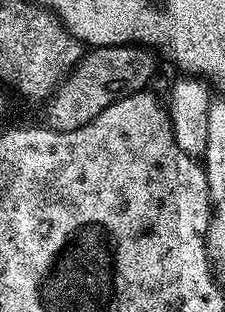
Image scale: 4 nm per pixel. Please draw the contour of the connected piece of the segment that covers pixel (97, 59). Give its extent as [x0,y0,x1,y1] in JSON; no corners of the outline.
[47,44,158,131]

